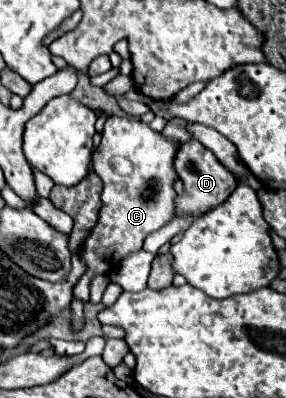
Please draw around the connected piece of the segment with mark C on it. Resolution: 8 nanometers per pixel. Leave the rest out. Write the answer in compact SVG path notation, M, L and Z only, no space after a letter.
M109 116L103 128L101 144L93 150L93 170L103 182L101 212L97 224L77 248L79 260L85 264L85 274L77 280L73 296L87 302L89 284L99 274L109 274L117 262L143 248L145 238L171 222L175 216L177 192L173 182L179 178L173 160L181 148L161 132L155 132L147 122L133 116Z

